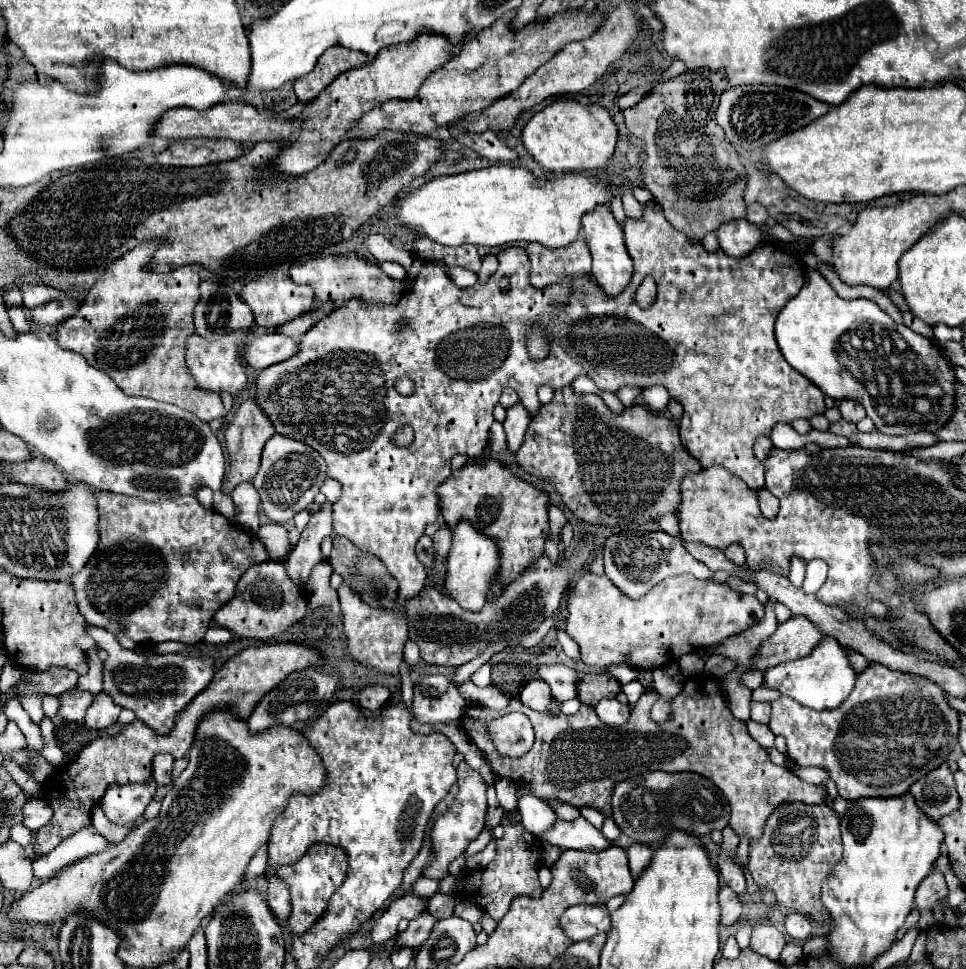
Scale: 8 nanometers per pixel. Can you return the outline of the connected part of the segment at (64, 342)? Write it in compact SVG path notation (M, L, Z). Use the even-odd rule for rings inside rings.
M158 240L140 244L132 252L126 252L120 260L116 260L104 274L96 280L96 284L86 294L80 310L66 318L56 332L58 346L64 350L80 352L88 364L106 372L126 394L146 396L160 402L176 404L200 420L210 422L214 418L224 418L226 410L222 400L214 392L202 392L190 376L186 368L186 338L194 334L194 304L198 304L200 296L200 274L198 266L180 266L178 274L156 274L146 270L146 262L152 258L152 252L158 248Z

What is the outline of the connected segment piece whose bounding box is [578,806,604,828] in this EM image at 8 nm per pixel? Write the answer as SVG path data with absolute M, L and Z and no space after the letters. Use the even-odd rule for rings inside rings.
M586 806L586 808L578 808L580 810L580 814L582 814L582 818L586 818L592 826L596 826L596 828L602 828L602 822L604 822L604 816L596 810L596 808L590 808L590 806Z

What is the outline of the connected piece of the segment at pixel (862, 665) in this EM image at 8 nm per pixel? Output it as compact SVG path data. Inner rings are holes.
M846 648L845 650L848 654L848 660L850 660L850 665L857 673L863 671L868 666L868 660L864 658L864 656L862 656L859 652L856 652L851 648Z

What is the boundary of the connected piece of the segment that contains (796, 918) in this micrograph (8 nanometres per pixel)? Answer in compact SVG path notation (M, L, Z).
M792 914L792 916L786 918L784 928L786 928L786 932L790 934L792 940L800 940L800 942L804 942L804 940L810 936L812 920L806 918L806 916L802 916L802 914Z

